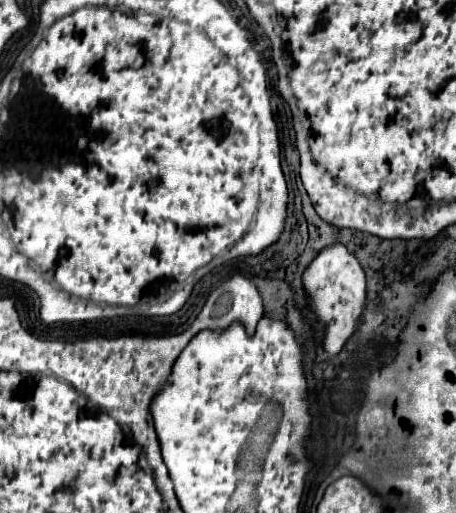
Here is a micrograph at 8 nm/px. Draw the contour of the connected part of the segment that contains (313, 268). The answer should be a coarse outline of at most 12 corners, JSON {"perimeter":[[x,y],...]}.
{"perimeter":[[342,244],[301,275],[307,307],[337,355],[365,303],[365,273]]}

